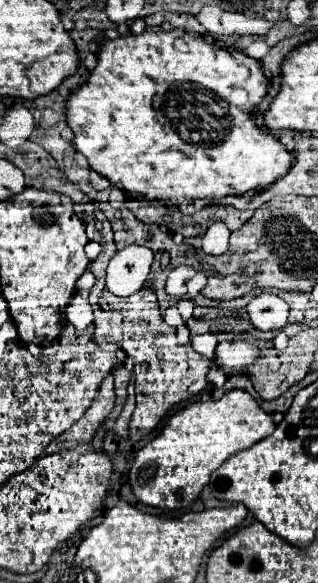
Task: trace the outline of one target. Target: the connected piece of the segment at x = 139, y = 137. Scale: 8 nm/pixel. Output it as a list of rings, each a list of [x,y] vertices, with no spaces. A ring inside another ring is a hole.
[[[143,30],[141,34],[125,34],[125,36],[117,36],[117,38],[105,38],[99,46],[97,52],[97,66],[95,70],[91,70],[89,78],[85,84],[81,84],[77,90],[73,90],[67,96],[67,126],[73,130],[73,146],[77,152],[81,152],[89,164],[91,170],[95,170],[97,174],[101,174],[103,178],[107,178],[113,186],[125,190],[125,194],[129,198],[137,198],[137,200],[171,200],[171,202],[183,202],[183,200],[195,200],[195,198],[207,198],[207,200],[217,200],[223,196],[231,196],[231,194],[245,194],[249,190],[259,190],[265,188],[269,184],[273,184],[275,180],[279,180],[281,176],[285,176],[293,164],[293,154],[285,150],[285,146],[269,134],[263,134],[255,122],[253,122],[253,110],[255,106],[261,102],[261,98],[267,94],[267,86],[269,80],[265,78],[265,74],[261,72],[261,66],[257,60],[245,56],[239,52],[239,58],[235,58],[229,50],[223,50],[215,44],[205,42],[201,36],[193,36],[185,30]],[[181,38],[183,40],[183,48],[175,48],[175,40]]]

